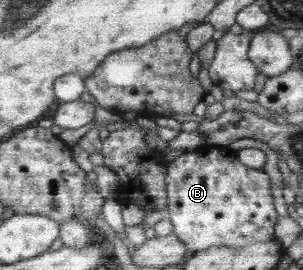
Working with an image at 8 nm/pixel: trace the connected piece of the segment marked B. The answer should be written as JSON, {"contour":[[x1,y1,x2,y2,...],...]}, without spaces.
{"contour":[[203,144,175,158,166,168,166,193,170,195,170,206,165,216,173,223,176,237,193,254,214,246,244,247,254,242,269,241,273,236,277,212,267,174,263,174,261,169,247,167,238,159,237,153,227,147]]}

